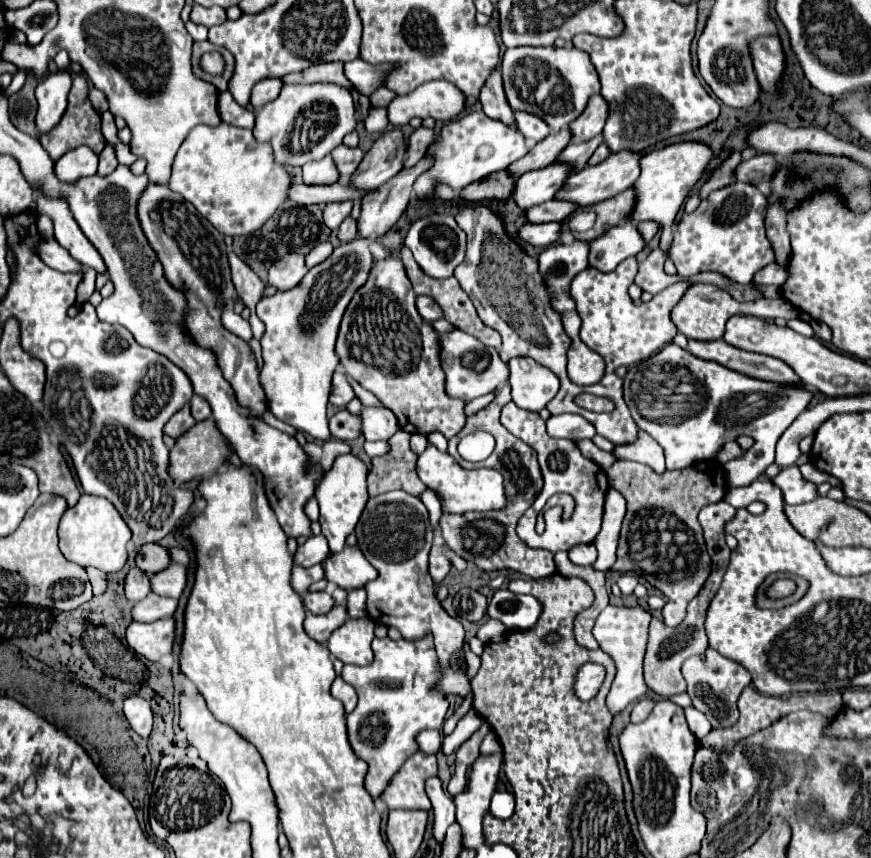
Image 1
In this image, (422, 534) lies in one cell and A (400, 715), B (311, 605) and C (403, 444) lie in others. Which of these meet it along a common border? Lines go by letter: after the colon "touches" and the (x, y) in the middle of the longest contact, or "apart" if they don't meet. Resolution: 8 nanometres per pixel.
A: touches (436, 661)
B: apart
C: touches (395, 489)

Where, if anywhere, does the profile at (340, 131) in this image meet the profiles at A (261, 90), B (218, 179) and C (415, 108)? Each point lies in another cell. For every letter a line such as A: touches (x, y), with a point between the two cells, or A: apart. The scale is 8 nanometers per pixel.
A: touches (272, 99)
B: touches (271, 147)
C: apart

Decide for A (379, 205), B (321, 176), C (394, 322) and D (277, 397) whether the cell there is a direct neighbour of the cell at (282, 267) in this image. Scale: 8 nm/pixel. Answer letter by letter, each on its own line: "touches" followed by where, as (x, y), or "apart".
A: apart
B: apart
C: apart
D: touches (297, 284)

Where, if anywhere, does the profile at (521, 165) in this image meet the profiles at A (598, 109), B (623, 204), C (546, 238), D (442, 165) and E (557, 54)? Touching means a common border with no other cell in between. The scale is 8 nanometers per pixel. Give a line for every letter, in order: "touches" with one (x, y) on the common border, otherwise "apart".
A: touches (571, 133)
B: apart
C: apart
D: touches (520, 157)
E: touches (560, 129)

